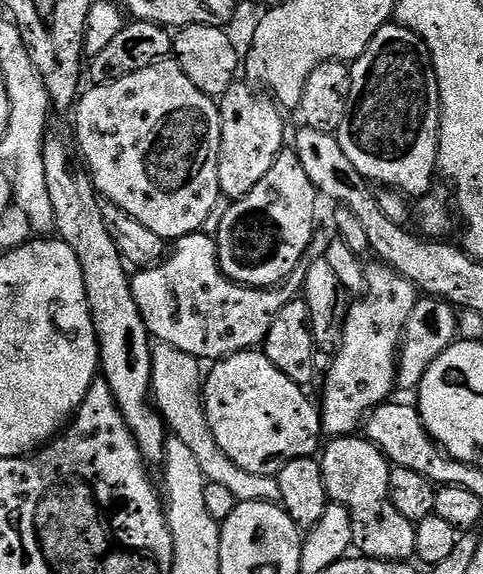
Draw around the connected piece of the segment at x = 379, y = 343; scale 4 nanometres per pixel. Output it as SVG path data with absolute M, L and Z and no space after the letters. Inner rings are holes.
M372 261L365 266L364 290L359 297L351 300L342 327L342 341L335 355L331 356L328 376L324 379L324 396L318 399L323 434L328 437L354 435L361 430L362 424L371 415L372 410L381 403L389 402L391 391L397 390L397 358L400 342L410 320L410 313L418 300L416 286L402 276L395 268L381 261Z

